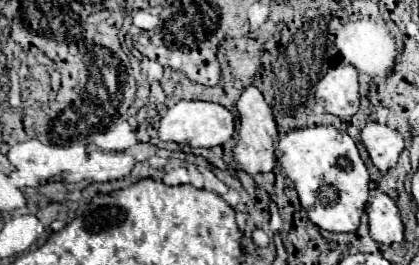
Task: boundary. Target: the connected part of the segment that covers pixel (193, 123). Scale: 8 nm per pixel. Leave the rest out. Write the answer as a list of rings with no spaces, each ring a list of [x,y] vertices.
[[[178,101],[168,113],[160,119],[158,137],[162,141],[174,141],[190,147],[216,147],[226,143],[234,133],[234,117],[230,111],[218,103],[206,101]]]

